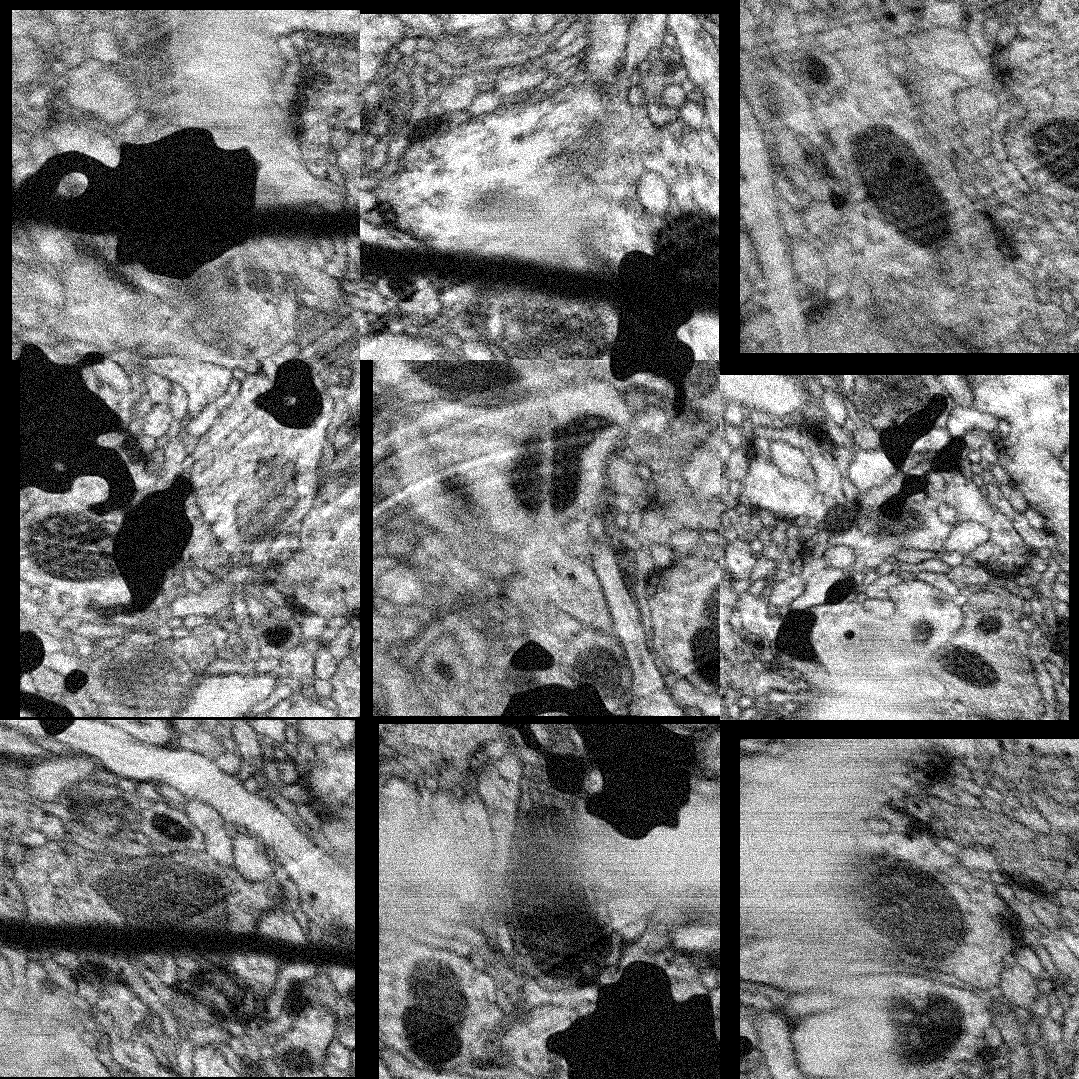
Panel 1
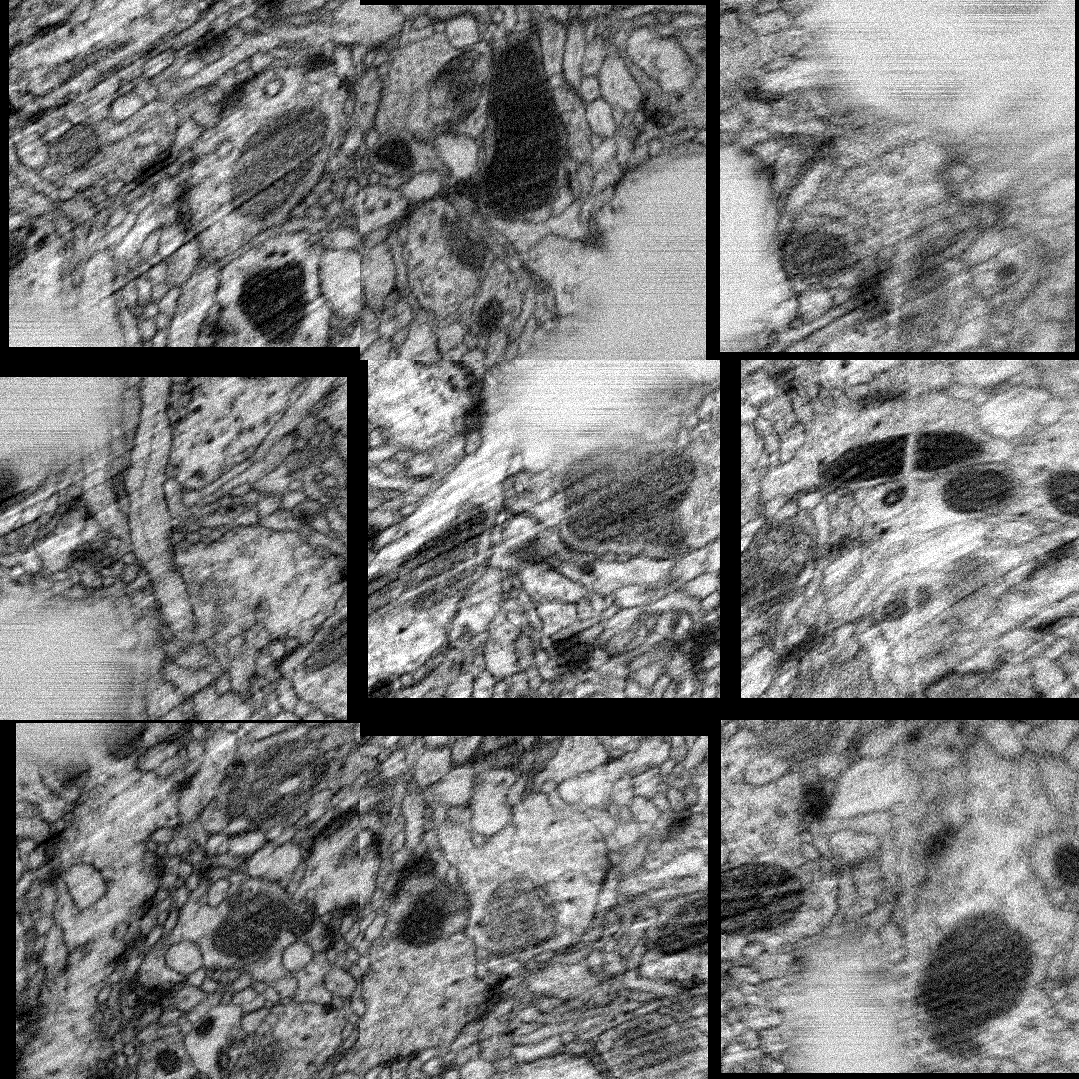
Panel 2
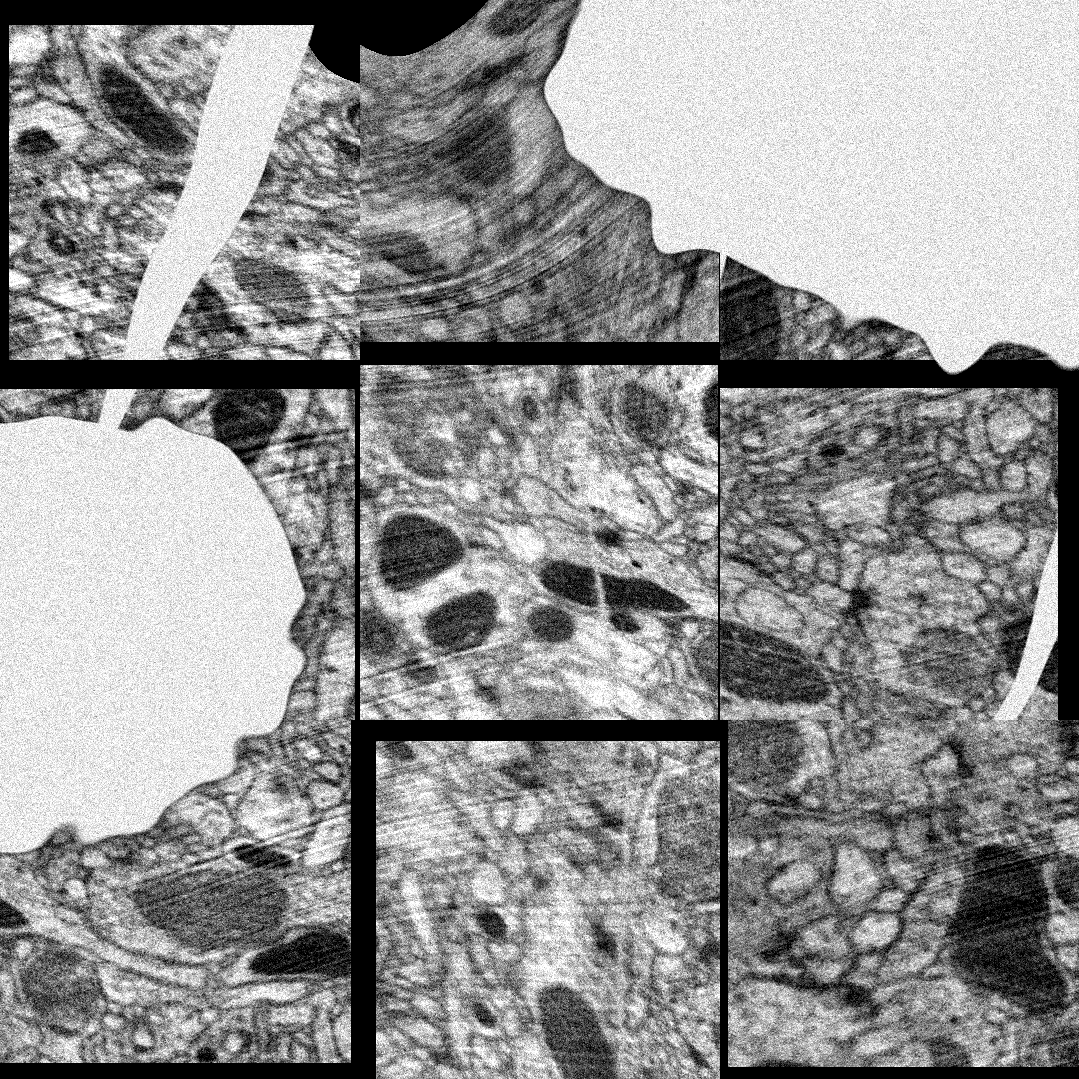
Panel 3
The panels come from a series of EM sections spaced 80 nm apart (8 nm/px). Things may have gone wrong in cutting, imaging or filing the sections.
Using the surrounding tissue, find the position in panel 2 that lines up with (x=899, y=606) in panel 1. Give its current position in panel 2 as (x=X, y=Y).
(x=238, y=1022)

